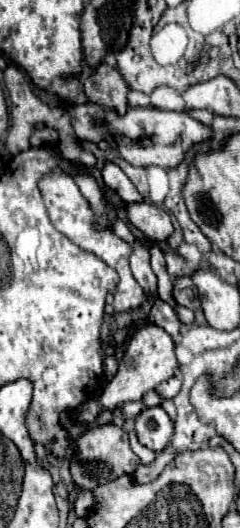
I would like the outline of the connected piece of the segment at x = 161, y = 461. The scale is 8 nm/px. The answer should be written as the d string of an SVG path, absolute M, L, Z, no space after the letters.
M159 452L157 458L155 458L151 464L141 464L141 466L137 468L137 472L133 474L133 478L135 478L137 482L141 482L141 484L155 480L155 478L161 474L161 470L163 470L175 456L177 456L175 452Z

